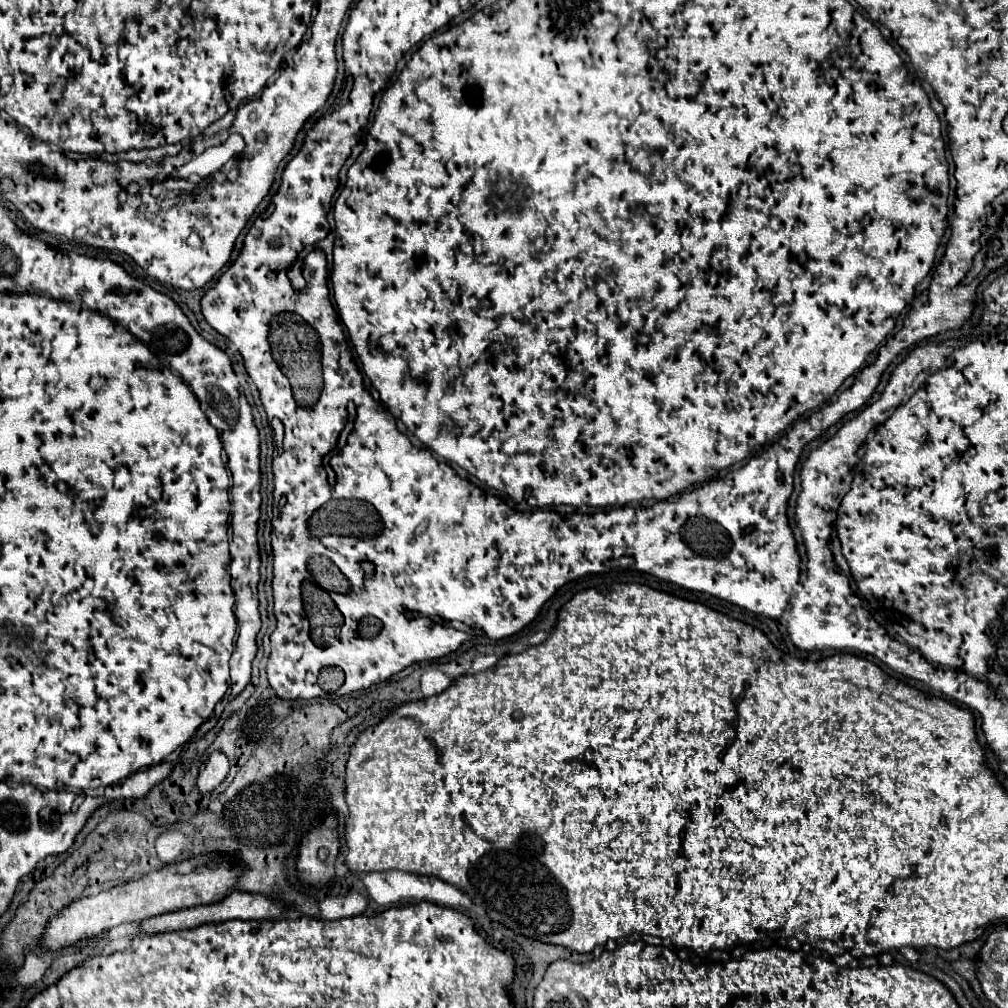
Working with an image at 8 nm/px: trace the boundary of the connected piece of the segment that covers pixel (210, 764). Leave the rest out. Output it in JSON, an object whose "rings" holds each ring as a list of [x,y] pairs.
{"rings":[[[213,751],[211,757],[199,769],[199,777],[197,777],[199,793],[203,795],[211,793],[229,775],[229,765],[231,765],[229,759],[221,751]]]}

